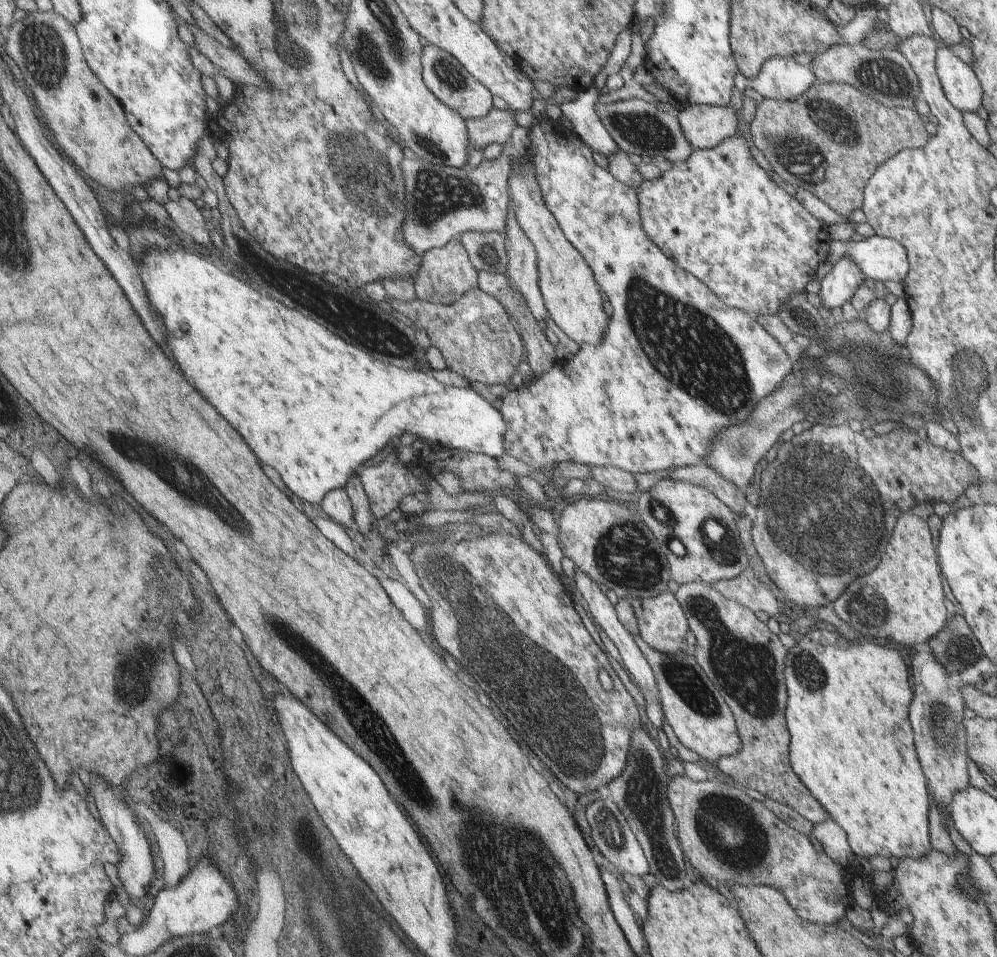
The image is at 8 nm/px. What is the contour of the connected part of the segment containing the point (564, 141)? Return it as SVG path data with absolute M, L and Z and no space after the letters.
M541 120L541 122L535 124L535 121L528 131L528 136L530 138L529 147L527 148L526 155L529 159L530 164L532 165L532 173L534 174L534 178L536 179L536 185L540 187L540 195L543 198L545 206L548 207L548 211L553 215L553 218L556 219L556 223L560 227L562 231L564 231L565 238L568 239L570 243L584 257L584 261L588 263L590 267L592 267L593 274L596 275L596 281L600 284L601 290L605 293L605 298L609 299L609 304L611 305L612 312L610 316L609 326L606 329L606 333L604 334L604 338L602 342L596 347L592 347L591 345L579 345L578 353L576 353L570 359L562 359L556 360L552 367L544 372L542 375L539 375L535 378L535 382L529 382L527 386L515 387L514 390L507 391L501 399L500 409L502 417L506 420L506 434L505 434L505 448L506 454L509 456L513 456L517 460L521 460L533 470L538 470L542 472L544 475L549 476L554 472L556 465L558 463L562 463L563 461L572 462L572 463L581 463L582 465L588 465L591 467L615 467L621 468L621 470L630 472L635 474L635 472L648 473L648 472L657 472L657 470L669 470L675 469L677 467L690 467L699 464L704 464L703 460L710 454L712 450L712 441L716 438L718 433L721 433L724 429L728 427L733 427L734 425L739 425L743 423L752 412L754 407L761 402L762 399L767 397L768 395L773 394L775 388L781 388L781 382L785 380L785 376L791 372L791 368L793 368L793 364L791 364L791 360L789 360L789 356L783 352L783 348L775 342L775 339L765 332L765 329L755 320L755 318L745 311L737 310L736 308L729 307L726 303L721 302L721 299L718 299L716 295L712 293L700 281L700 279L695 278L692 274L685 272L681 267L678 267L675 263L671 262L668 257L659 249L659 247L644 233L643 224L640 222L640 216L637 216L637 199L635 198L635 192L633 192L632 187L628 187L624 183L620 183L616 178L613 178L611 174L607 174L605 169L599 168L597 164L593 164L593 154L591 154L591 149L585 146L584 142L581 142L576 134L571 132L571 129L565 128L563 125L559 125L557 122L551 122L546 120Z

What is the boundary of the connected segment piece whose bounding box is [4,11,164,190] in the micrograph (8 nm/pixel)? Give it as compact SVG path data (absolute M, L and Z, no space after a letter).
M33 12L16 22L6 34L4 48L21 70L26 86L30 87L31 102L37 103L44 120L57 144L73 158L77 166L100 186L108 190L127 190L135 184L143 184L153 178L163 178L163 165L152 153L149 145L133 130L128 114L120 100L109 90L109 87L89 67L85 58L84 46L77 36L77 30L61 14L53 12Z

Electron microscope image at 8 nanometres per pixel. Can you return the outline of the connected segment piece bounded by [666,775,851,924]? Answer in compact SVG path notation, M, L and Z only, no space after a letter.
M671 777L666 786L668 803L675 819L675 834L682 855L703 877L716 878L723 884L745 884L751 886L767 885L780 891L789 906L801 914L807 922L833 924L844 917L848 907L850 892L841 882L843 867L831 862L825 855L815 853L807 836L797 832L787 823L781 822L765 805L745 795L743 789L726 785L721 781L707 778L704 781L692 781L689 777Z

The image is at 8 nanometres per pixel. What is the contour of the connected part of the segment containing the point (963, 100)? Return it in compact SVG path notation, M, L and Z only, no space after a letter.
M946 47L936 50L934 71L945 98L961 112L975 112L981 104L981 85L971 68L953 56Z

